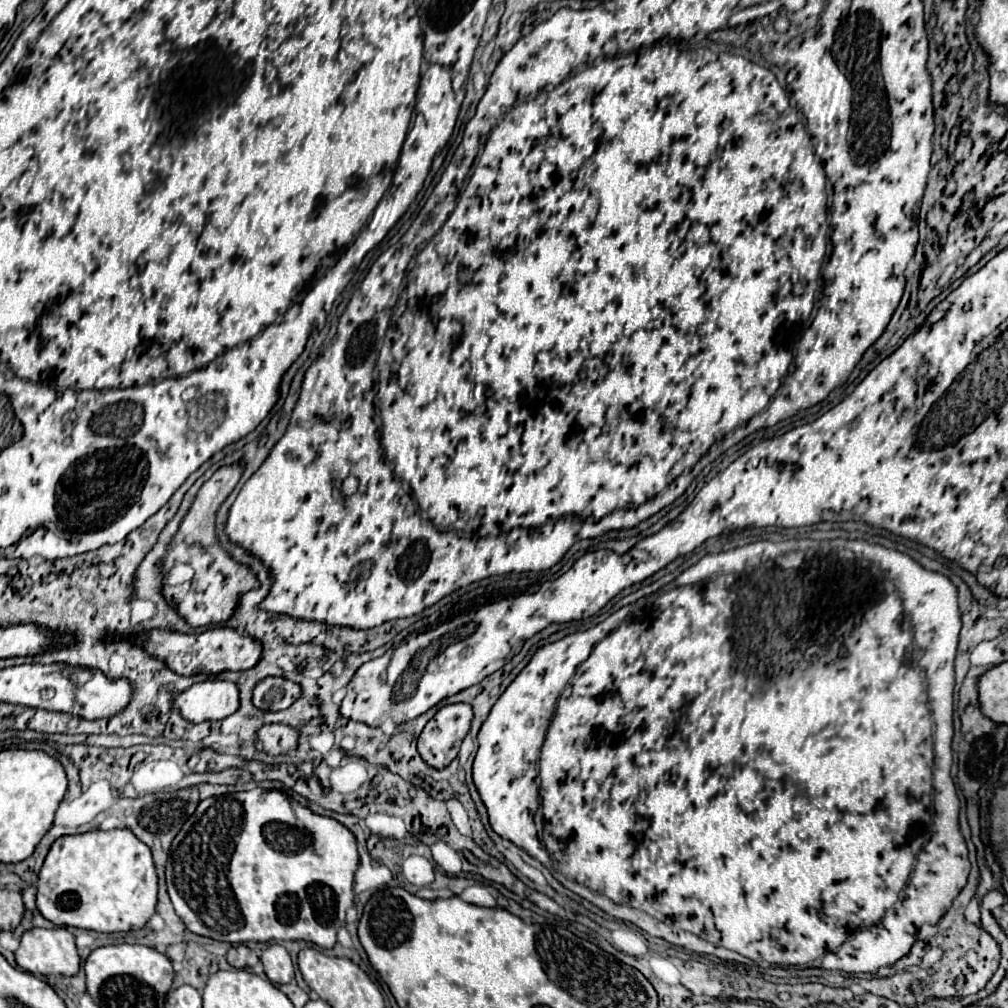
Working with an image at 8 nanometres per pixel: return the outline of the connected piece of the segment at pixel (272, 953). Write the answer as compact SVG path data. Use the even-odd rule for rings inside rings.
M269 944L261 952L261 962L263 962L267 978L273 984L287 984L295 974L293 962L291 962L287 950L283 946L279 946L279 944Z

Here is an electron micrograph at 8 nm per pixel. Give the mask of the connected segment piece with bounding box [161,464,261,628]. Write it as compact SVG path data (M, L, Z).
M229 464L229 466L221 466L199 490L191 510L187 512L177 536L171 542L171 550L163 560L163 576L169 574L169 570L175 564L191 564L195 570L195 576L179 586L171 586L165 584L163 578L163 596L167 598L167 602L171 602L177 612L191 624L191 626L209 626L209 624L219 624L219 622L227 622L237 606L239 606L239 598L249 592L249 590L257 590L261 586L259 578L251 572L249 566L243 566L241 562L237 562L229 552L223 550L223 546L219 544L219 538L215 534L215 516L219 506L225 502L225 498L233 492L233 488L237 486L239 478L243 474L243 464Z

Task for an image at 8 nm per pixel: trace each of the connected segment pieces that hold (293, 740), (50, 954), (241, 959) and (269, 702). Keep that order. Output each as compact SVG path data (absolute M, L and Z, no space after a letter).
M269 724L263 726L257 734L259 748L271 756L281 756L299 746L299 732L287 724Z
M67 927L64 928L31 928L21 936L21 946L15 952L15 962L35 974L35 976L49 976L49 974L63 974L63 976L73 976L79 972L79 954L75 946L75 938Z
M245 944L231 946L225 958L233 968L253 968L259 962L257 954L253 950L249 950Z
M265 678L253 690L253 704L261 710L285 710L301 696L301 686L287 678Z

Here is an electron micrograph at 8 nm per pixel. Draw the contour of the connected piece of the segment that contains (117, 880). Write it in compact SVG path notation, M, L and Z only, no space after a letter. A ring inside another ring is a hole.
M117 828L109 832L91 830L85 834L61 836L51 844L43 868L39 872L37 908L47 920L51 920L57 926L65 924L95 932L137 930L143 928L145 922L155 914L155 904L157 904L157 874L151 850L141 840L137 840L137 836L127 828Z

